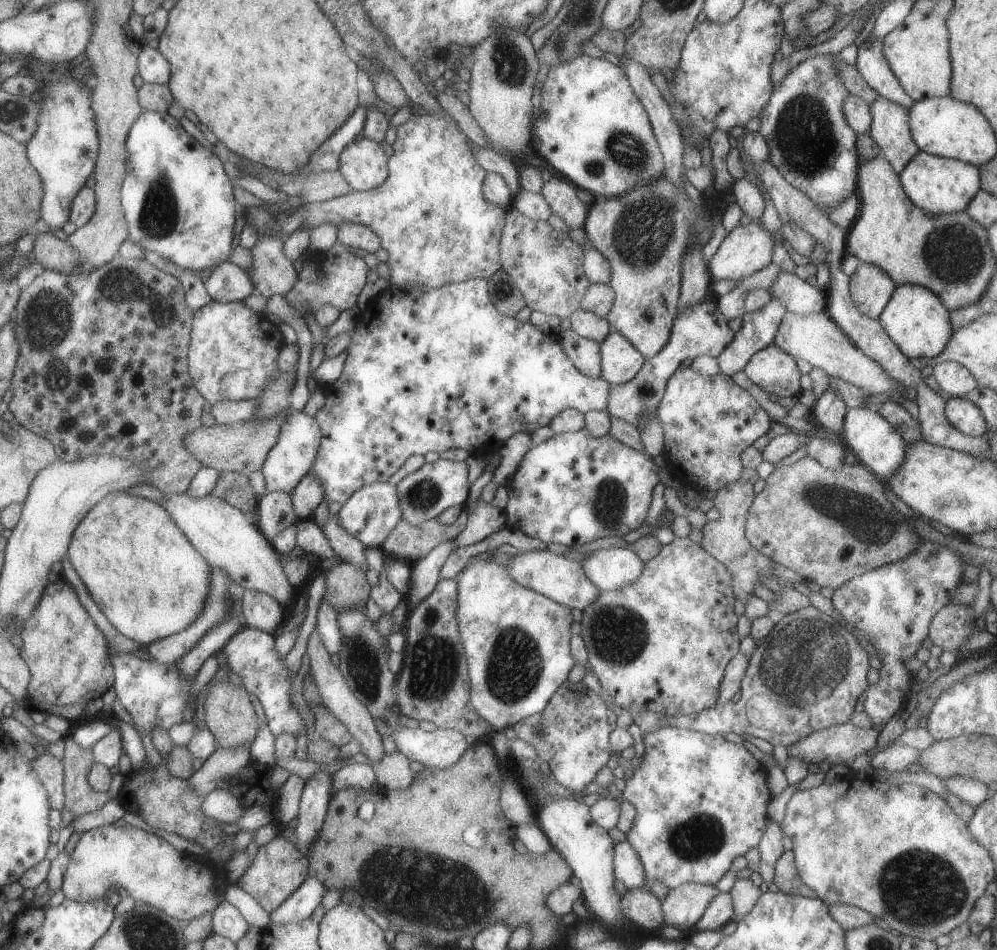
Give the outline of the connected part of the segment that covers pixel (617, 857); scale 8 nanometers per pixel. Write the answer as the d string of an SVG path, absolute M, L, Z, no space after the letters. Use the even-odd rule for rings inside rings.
M627 840L614 844L612 868L614 878L621 880L626 890L641 888L646 884L641 860Z

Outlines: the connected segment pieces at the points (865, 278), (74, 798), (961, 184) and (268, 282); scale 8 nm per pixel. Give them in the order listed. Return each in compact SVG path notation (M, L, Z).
M861 262L848 280L850 298L855 308L867 318L878 318L895 287L881 268L867 262Z
M69 735L63 741L63 810L74 816L95 812L110 799L107 792L95 792L87 782L87 770L94 763L92 752L81 748Z
M921 151L909 159L898 178L909 202L934 216L966 210L969 201L980 189L979 167Z
M263 234L263 236L260 236L257 244L250 248L252 264L251 268L247 269L246 272L249 274L249 278L251 278L255 293L263 296L263 298L268 299L273 294L283 296L285 292L289 292L289 288L293 286L293 282L298 278L292 262L285 258L285 255L282 253L282 240L279 236L273 236L273 234Z

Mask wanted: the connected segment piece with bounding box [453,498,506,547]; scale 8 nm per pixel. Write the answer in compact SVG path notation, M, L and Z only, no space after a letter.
M477 498L471 506L465 508L468 510L466 526L453 539L457 547L468 547L504 527L506 516L503 510L483 502L483 498Z

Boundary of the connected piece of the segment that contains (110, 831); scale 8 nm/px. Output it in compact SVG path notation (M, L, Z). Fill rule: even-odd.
M113 823L86 830L78 836L60 889L67 900L89 902L103 896L110 886L124 888L137 903L187 922L212 912L223 901L227 885L225 866L217 866L202 856L178 852L163 839L142 829Z

